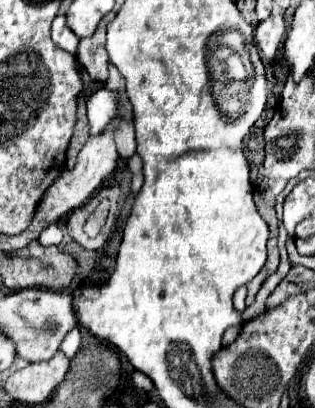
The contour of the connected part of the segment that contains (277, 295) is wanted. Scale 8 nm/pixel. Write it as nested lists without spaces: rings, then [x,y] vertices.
[[[285,280],[269,294],[269,298],[267,298],[267,308],[275,308],[275,306],[279,306],[283,300],[285,300]]]

